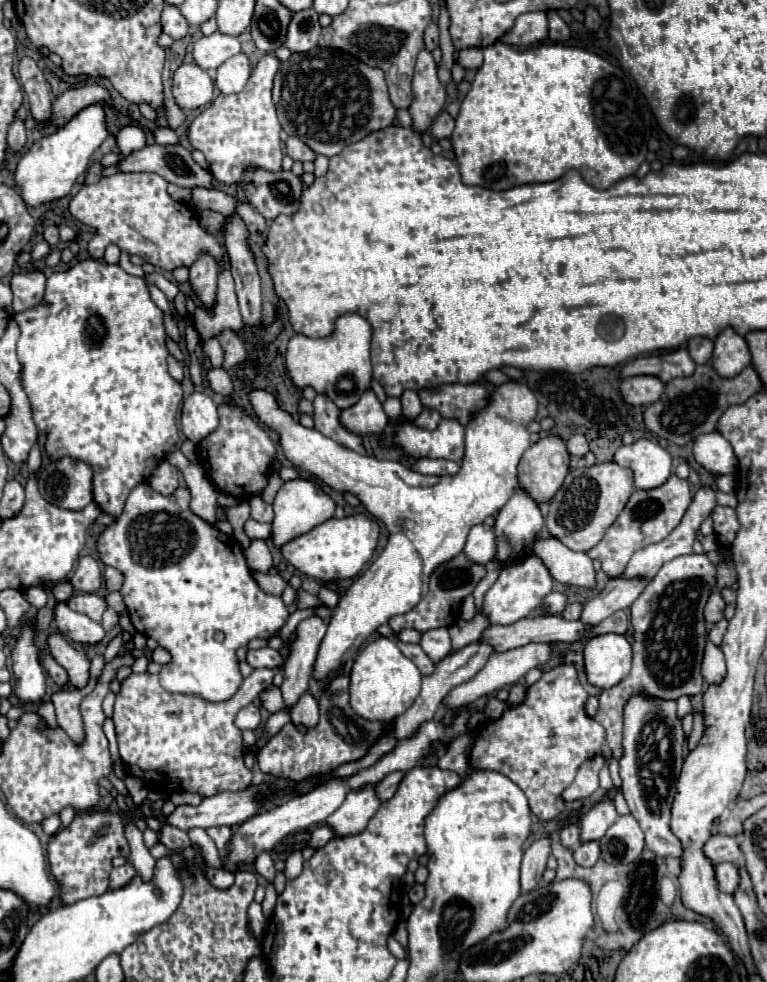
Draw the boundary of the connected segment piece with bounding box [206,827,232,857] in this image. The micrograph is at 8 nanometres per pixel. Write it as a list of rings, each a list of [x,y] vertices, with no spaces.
[[[212,827],[212,829],[206,829],[206,833],[214,839],[218,851],[220,851],[220,857],[226,857],[228,855],[228,841],[232,837],[232,829],[230,827]]]

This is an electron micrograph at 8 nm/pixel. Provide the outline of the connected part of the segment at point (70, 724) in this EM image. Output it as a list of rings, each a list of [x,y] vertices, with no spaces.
[[[98,657],[92,659],[90,678],[86,687],[74,689],[74,691],[56,691],[52,695],[52,703],[56,707],[56,719],[58,725],[68,733],[68,737],[76,743],[84,739],[84,727],[82,727],[82,715],[80,715],[80,701],[84,695],[92,692],[97,684],[98,675],[104,669],[104,661],[98,661]]]

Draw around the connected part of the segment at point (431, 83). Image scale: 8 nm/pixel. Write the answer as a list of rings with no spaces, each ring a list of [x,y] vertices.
[[[422,51],[416,61],[414,79],[412,79],[412,105],[408,107],[408,113],[412,117],[412,129],[416,133],[428,131],[434,117],[444,107],[444,85],[438,81],[436,75],[436,63],[432,59],[430,51]]]

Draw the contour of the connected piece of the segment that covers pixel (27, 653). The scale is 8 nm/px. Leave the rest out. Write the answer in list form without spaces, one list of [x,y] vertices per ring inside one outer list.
[[[24,627],[12,653],[14,659],[14,693],[24,703],[40,703],[46,695],[46,679],[36,657],[34,629]]]

